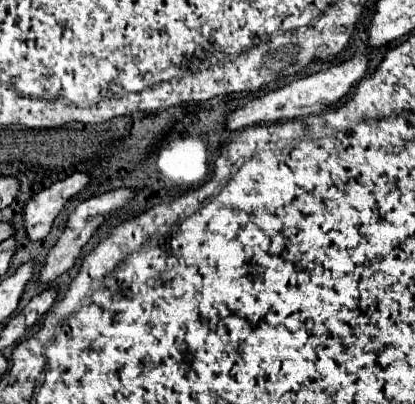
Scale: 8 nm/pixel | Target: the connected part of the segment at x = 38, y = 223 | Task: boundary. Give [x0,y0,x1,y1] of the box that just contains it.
[23,173,91,241]

